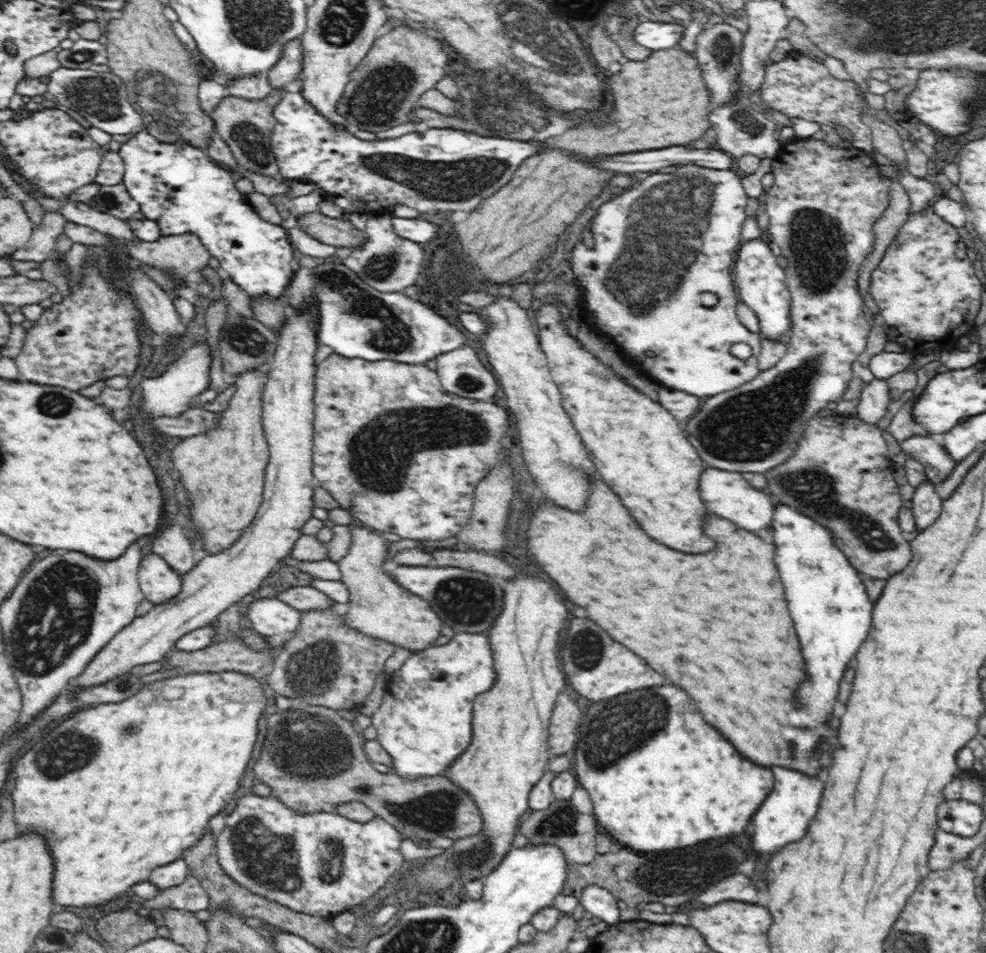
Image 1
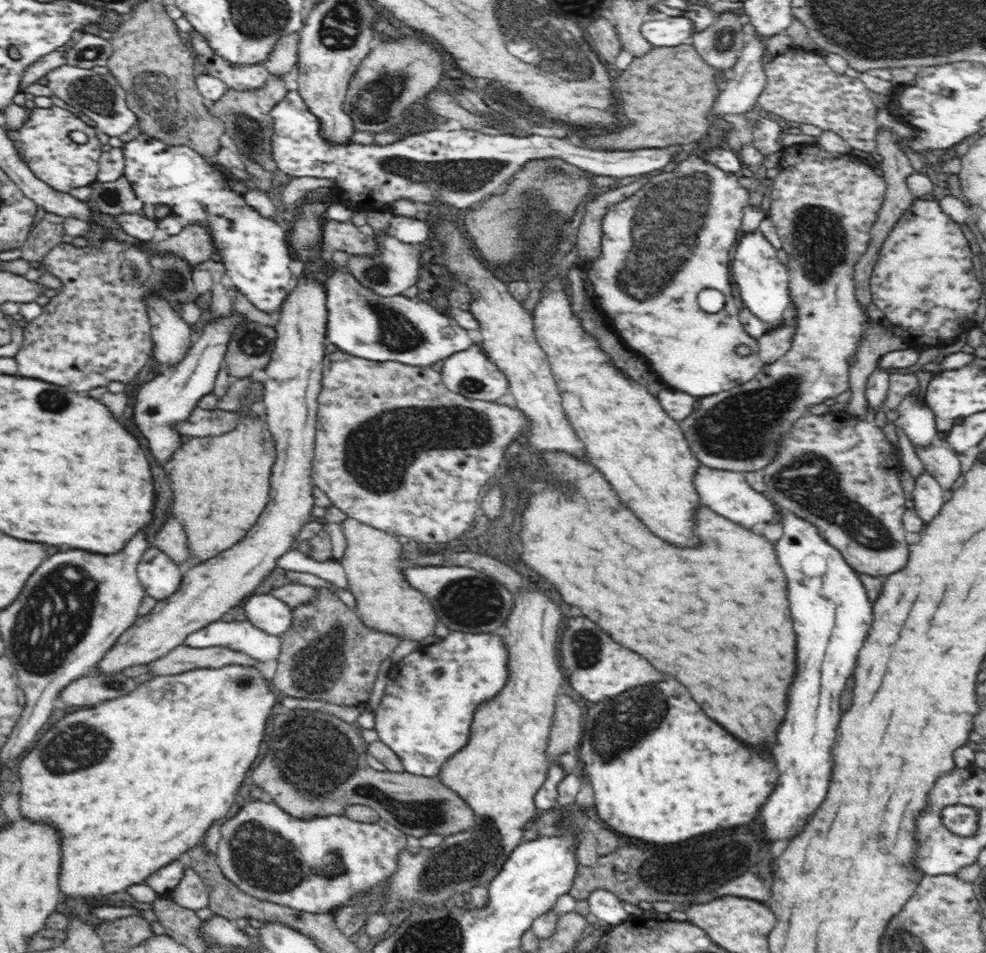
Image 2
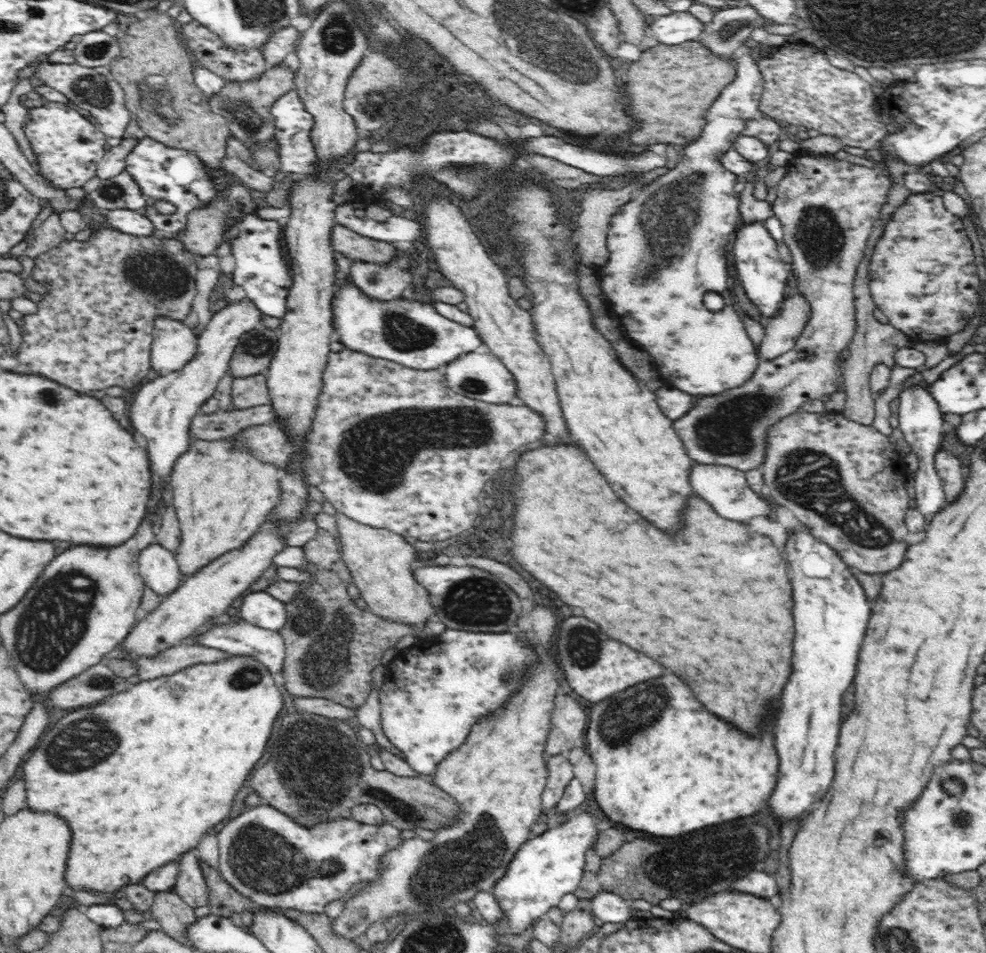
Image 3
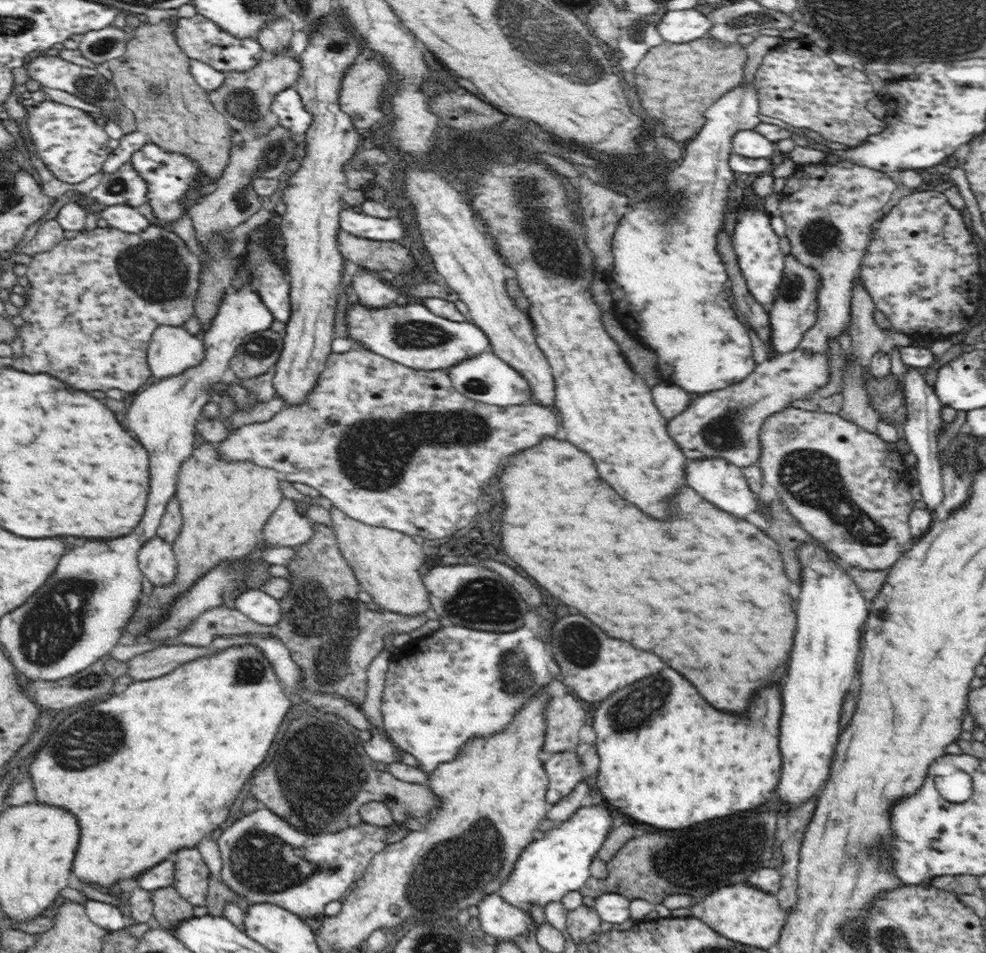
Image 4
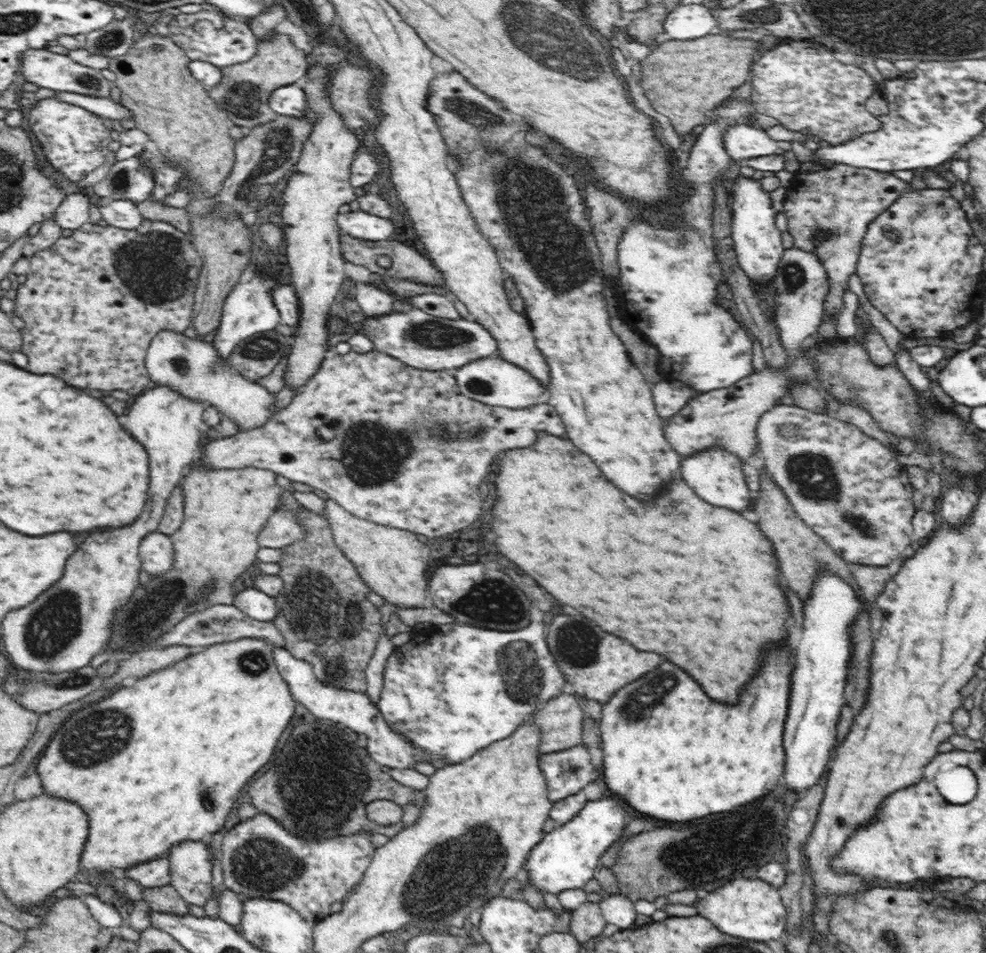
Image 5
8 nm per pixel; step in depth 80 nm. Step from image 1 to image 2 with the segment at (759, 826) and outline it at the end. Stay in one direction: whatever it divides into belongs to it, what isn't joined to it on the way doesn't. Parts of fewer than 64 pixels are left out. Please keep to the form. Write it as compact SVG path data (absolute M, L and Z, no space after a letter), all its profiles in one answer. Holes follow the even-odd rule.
M791 511L782 517L783 535L775 546L778 562L786 572L788 583L788 598L790 598L790 612L794 618L794 630L798 636L796 646L796 678L788 688L788 714L786 720L780 724L776 734L774 758L778 766L778 784L774 794L770 794L768 802L762 808L764 820L764 836L766 840L791 840L802 830L808 817L822 800L826 798L830 776L832 776L832 746L836 740L836 724L840 722L840 694L846 688L846 680L855 670L857 656L868 630L872 626L873 603L867 595L861 578L843 557L843 554L821 537L819 530L808 521L796 516Z

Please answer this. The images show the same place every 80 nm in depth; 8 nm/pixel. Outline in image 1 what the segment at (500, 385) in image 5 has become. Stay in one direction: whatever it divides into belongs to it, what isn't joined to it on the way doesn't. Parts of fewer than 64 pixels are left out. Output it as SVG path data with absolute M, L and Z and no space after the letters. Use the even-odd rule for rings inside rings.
M470 346L457 348L436 358L436 372L443 388L463 398L491 402L500 388L498 379L478 359Z

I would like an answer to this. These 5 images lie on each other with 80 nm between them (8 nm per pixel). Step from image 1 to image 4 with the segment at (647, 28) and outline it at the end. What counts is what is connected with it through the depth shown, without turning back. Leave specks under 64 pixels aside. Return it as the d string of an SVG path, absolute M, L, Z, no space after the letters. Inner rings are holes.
M698 9L669 10L656 24L656 28L664 41L682 44L706 37L712 21Z

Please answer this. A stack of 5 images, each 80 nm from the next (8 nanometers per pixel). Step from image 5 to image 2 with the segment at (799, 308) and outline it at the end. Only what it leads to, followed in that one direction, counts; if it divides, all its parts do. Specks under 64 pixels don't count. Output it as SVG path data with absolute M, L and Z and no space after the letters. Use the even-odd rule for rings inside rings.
M796 315L792 318L792 322L784 321L777 327L767 330L760 338L757 338L759 346L759 357L764 364L772 364L776 362L783 354L791 350L792 338L796 332Z

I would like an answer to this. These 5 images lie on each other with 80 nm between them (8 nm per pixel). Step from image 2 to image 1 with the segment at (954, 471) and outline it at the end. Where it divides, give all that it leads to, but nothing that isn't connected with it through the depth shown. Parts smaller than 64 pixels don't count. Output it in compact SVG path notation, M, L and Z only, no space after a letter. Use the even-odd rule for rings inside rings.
M914 434L904 442L898 442L906 457L914 458L926 466L926 476L933 483L944 482L957 466L957 462L947 454L940 438L931 435Z

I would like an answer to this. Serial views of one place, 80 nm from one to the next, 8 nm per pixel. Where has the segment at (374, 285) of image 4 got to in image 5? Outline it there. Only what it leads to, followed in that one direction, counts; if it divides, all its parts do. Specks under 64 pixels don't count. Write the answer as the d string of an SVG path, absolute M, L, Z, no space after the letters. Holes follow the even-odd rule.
M355 282L352 290L355 294L356 302L361 306L364 316L384 316L384 314L390 314L392 311L392 304L394 304L394 297L390 295L390 292L384 291L370 285L367 282Z

